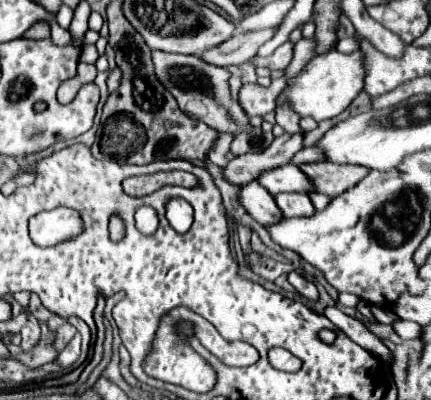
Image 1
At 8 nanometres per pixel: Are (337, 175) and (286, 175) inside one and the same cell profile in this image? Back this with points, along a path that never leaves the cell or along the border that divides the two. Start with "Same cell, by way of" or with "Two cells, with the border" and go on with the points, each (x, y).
Two cells, with the border (300, 167), (304, 171), (304, 174), (307, 174), (308, 178), (312, 179), (313, 185), (316, 187), (317, 191)

